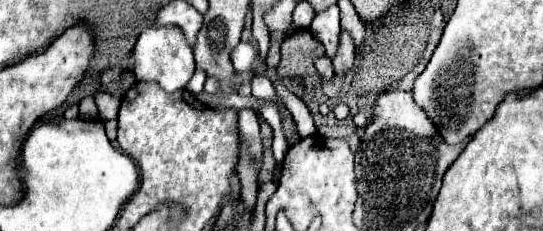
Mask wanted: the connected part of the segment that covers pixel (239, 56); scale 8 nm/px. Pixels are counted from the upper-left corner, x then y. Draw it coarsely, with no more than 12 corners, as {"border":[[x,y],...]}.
{"border":[[240,42],[232,52],[237,73],[254,70],[258,50],[250,42]]}

